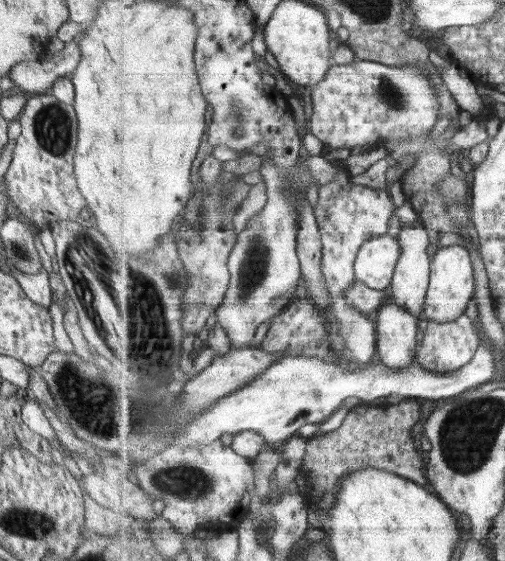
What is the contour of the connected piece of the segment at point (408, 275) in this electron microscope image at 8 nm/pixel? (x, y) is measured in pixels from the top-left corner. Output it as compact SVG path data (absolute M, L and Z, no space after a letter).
M419 216L413 227L406 227L400 234L403 246L403 255L400 264L397 266L397 273L393 280L393 298L402 306L406 306L414 314L425 317L425 310L428 304L429 290L434 269L434 250L436 244L433 242L428 227L424 225L423 219Z

